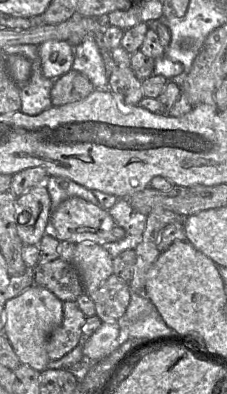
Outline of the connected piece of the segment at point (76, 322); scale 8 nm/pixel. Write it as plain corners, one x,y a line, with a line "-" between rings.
63,302
63,321
48,337
47,355
56,361
83,342
82,326
86,316
76,302

